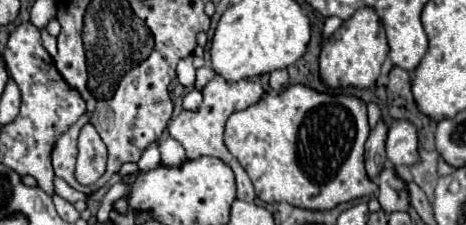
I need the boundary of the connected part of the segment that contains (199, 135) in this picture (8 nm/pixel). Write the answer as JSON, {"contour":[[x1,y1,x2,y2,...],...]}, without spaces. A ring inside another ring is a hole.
{"contour":[[213,77,205,89,201,91,203,93,203,103,197,111,181,111,175,119,169,121,169,135,179,141,187,153,187,159,197,159,197,157,203,157,203,155,209,155,209,157,217,157,221,159,225,165,229,165,235,173,235,181,237,181,237,199,241,201,253,201,255,199,255,191,253,191,253,183,251,179,247,177,245,169,239,165,239,161,227,151,225,143,223,143,223,127,229,119,231,113,235,111,243,111,255,103,259,103,265,95,261,83,253,81,253,79,243,79,243,81,237,81,237,83,225,83,225,79,221,77]]}

